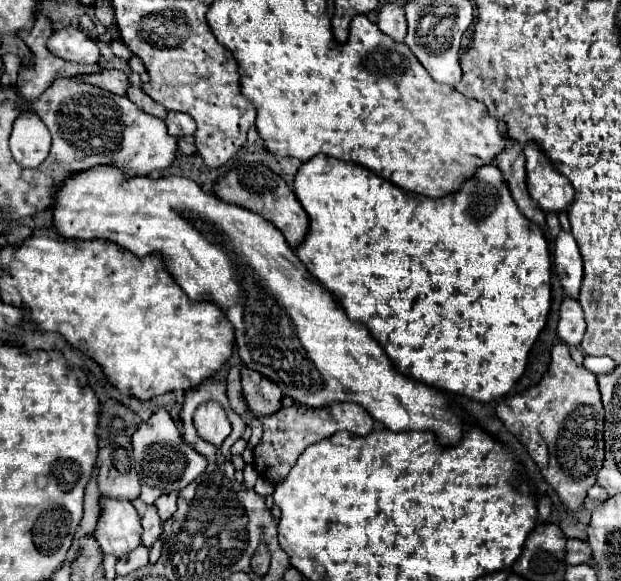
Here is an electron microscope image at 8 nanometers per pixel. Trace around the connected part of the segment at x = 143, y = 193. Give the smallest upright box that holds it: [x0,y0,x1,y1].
[52,165,462,441]

